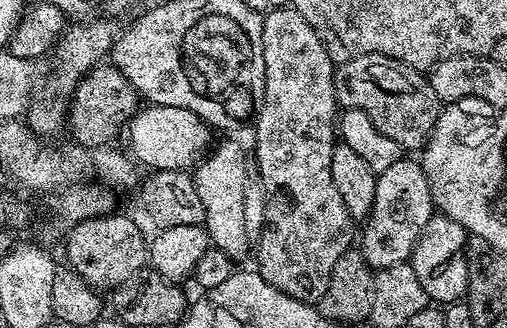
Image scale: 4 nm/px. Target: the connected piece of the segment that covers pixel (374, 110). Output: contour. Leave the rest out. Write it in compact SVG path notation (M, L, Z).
M364 54L341 61L334 69L334 98L339 109L364 110L376 130L403 150L421 149L436 126L440 101L429 79L419 69L384 54Z

